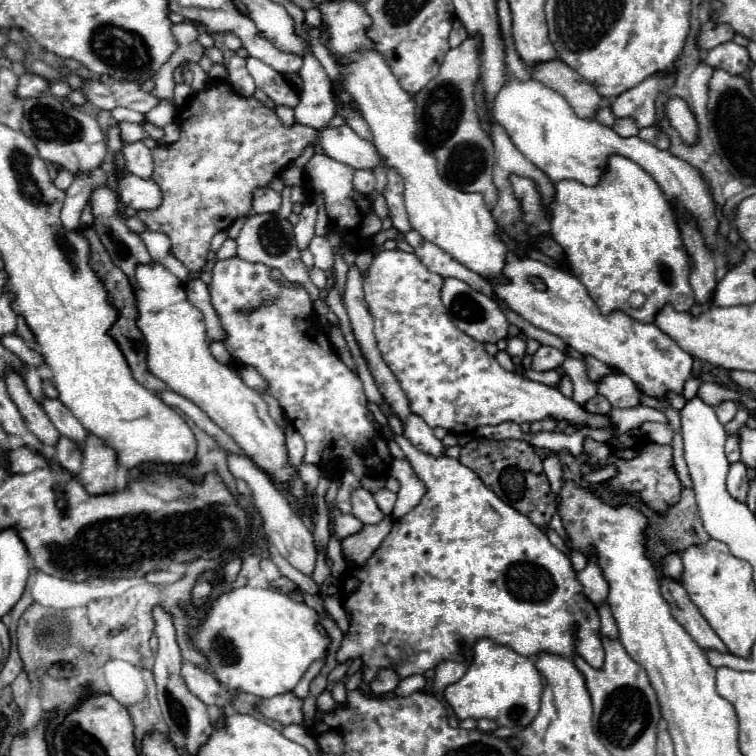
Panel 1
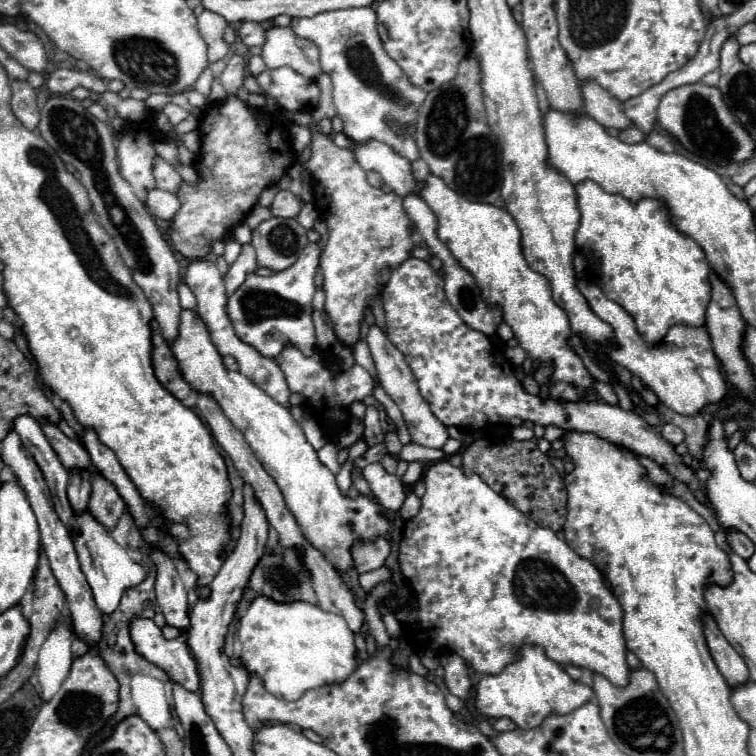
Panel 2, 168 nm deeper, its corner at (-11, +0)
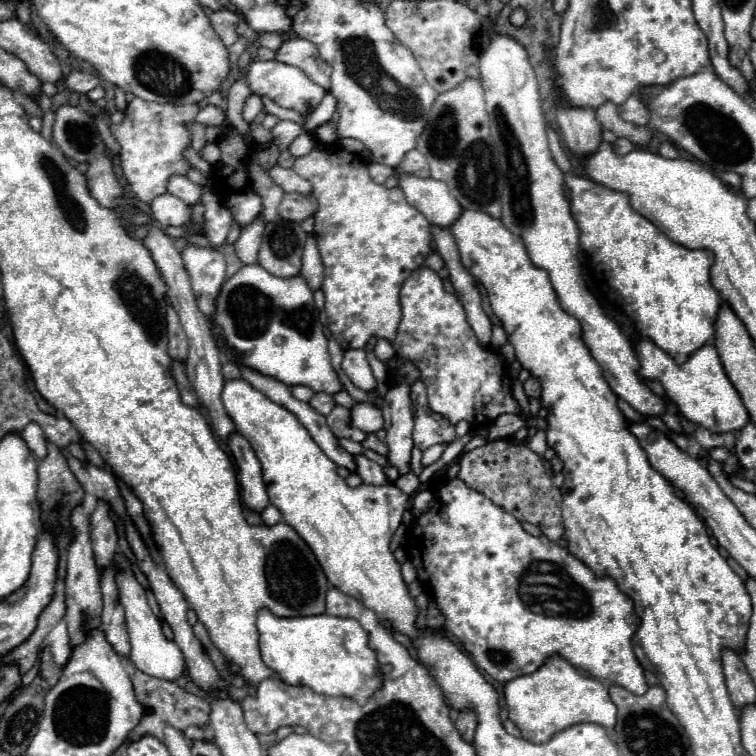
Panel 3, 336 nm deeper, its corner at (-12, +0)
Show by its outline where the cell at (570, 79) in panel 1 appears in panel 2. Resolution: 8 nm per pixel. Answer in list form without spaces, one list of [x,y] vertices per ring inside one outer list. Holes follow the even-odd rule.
[[[583,82],[581,90],[585,98],[585,114],[591,116],[595,122],[603,124],[605,128],[617,128],[617,130],[633,126],[633,122],[625,116],[621,102],[607,90],[603,90],[599,84]]]

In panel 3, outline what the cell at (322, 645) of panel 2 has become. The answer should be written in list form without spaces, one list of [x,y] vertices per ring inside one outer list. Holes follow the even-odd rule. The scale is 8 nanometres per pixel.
[[[262,608],[256,628],[260,634],[258,646],[262,662],[288,686],[308,686],[318,694],[350,696],[358,704],[364,704],[368,696],[380,688],[382,672],[390,670],[378,668],[376,654],[368,648],[368,634],[352,618],[328,614],[280,618],[268,608]]]

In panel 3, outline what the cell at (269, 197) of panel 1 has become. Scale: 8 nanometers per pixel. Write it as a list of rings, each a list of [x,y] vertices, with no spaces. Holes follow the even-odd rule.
[[[284,194],[278,214],[284,220],[302,222],[304,218],[312,216],[316,212],[316,198],[314,196],[302,196],[302,194]]]

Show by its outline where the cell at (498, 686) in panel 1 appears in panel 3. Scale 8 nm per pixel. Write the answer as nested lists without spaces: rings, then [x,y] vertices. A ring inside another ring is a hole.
[[[552,654],[536,672],[506,682],[504,702],[508,718],[522,730],[522,738],[536,744],[578,722],[596,722],[606,728],[612,728],[616,722],[616,706],[608,700],[608,688],[596,678],[580,674],[560,654]]]

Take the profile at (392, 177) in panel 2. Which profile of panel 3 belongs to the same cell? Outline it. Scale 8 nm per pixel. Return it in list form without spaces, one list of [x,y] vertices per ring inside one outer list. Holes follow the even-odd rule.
[[[400,172],[396,178],[398,188],[404,192],[408,204],[418,208],[430,224],[444,224],[444,228],[448,228],[460,216],[462,206],[452,196],[448,184],[408,172]]]

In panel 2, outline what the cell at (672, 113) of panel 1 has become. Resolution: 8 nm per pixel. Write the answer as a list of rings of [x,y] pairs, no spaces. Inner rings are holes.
[[[703,82],[685,84],[685,86],[669,90],[659,102],[657,122],[662,129],[677,138],[691,154],[695,154],[707,162],[713,162],[717,166],[727,166],[729,162],[745,162],[755,154],[755,140],[751,140],[751,136],[747,136],[747,132],[743,132],[743,126],[739,124],[739,120],[735,120],[735,116],[731,116],[731,110],[727,108],[727,104],[723,104],[723,94],[719,92],[719,88],[707,86]]]

